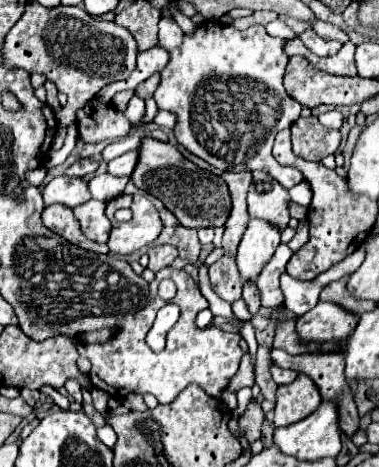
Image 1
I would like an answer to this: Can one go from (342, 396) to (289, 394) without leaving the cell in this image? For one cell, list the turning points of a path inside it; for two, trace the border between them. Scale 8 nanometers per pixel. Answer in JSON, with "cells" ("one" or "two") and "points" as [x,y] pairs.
{"cells":"two","points":[[298,373],[306,374],[313,380],[319,389],[322,401]]}

